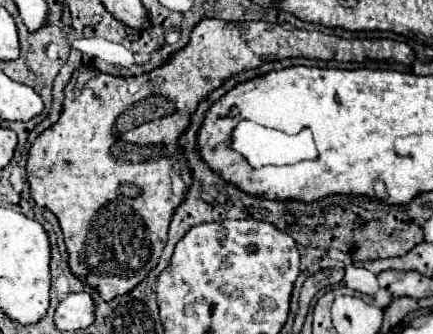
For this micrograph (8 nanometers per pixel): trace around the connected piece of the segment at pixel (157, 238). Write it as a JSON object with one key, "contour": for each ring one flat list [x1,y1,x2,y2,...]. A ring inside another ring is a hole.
{"contour":[[202,19,184,49,160,69,136,77,114,77,100,73,92,67,80,67,72,73,64,89,64,111,60,121,44,131,30,147,26,163,32,199,48,207,60,221,64,241,68,247,68,263,76,277,84,279,90,287,100,291,104,301,132,291,156,265,166,245,166,233,180,199,172,199,172,175,176,173,188,187,192,183,192,169,178,145,182,133,190,127,190,117,196,107,232,75,260,67,264,61,280,61,288,57,306,57,320,61,396,61,402,65,414,63,414,51,406,43,392,39,338,39,320,31,304,31,296,27,276,25,268,21,242,21,230,23,220,19],[122,185,140,187,140,195,130,199,122,195]]}

